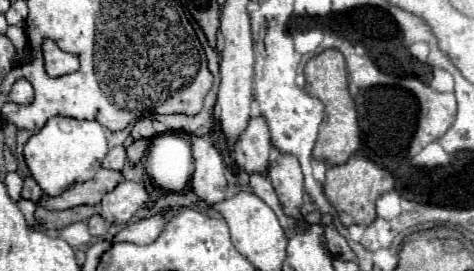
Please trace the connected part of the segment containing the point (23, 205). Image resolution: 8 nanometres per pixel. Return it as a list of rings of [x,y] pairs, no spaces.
[[[20,200],[20,212],[24,214],[24,218],[28,220],[30,226],[38,226],[36,218],[34,218],[34,210],[36,210],[36,204],[30,202],[30,200]]]

